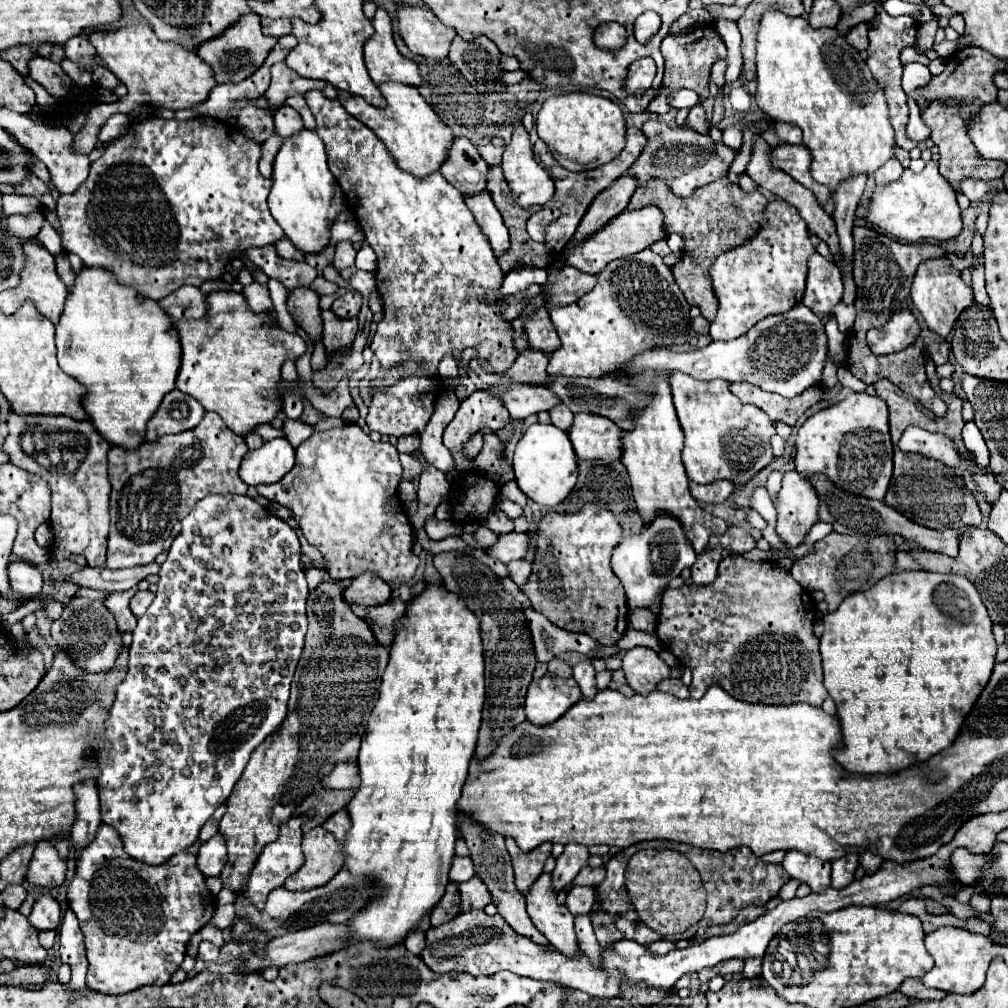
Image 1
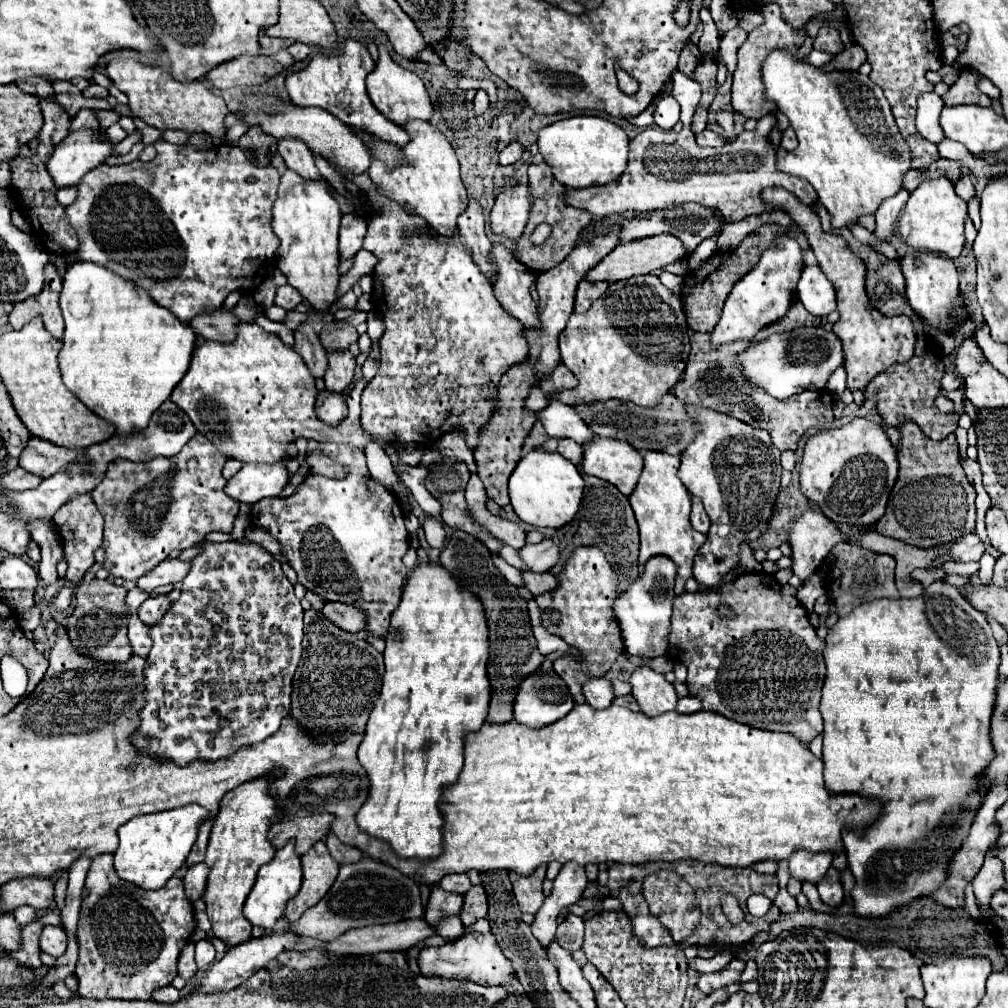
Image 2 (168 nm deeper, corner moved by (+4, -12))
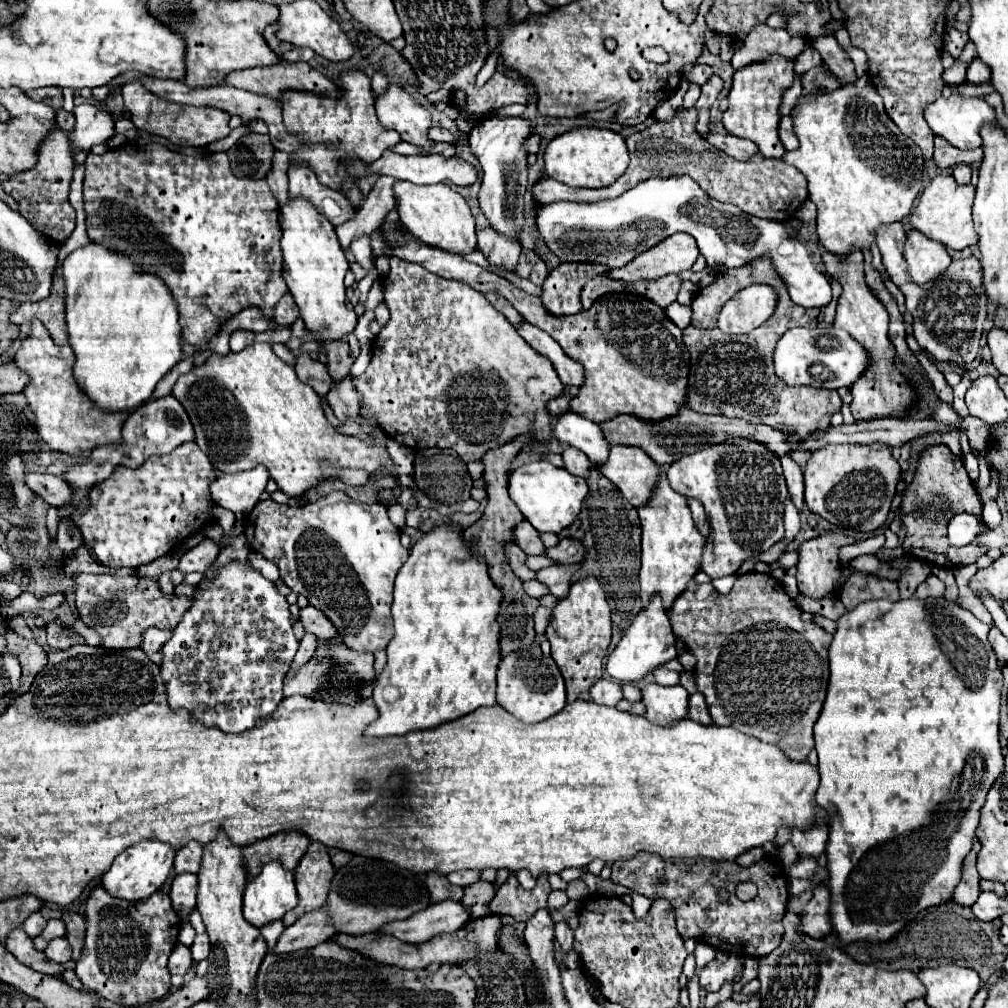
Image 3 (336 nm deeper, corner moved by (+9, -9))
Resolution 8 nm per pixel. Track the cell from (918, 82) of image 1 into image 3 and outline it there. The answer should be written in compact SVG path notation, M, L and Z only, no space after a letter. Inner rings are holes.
M935 137L935 153L933 153L933 161L939 169L947 169L947 167L955 167L961 163L977 163L983 157L983 149L975 149L975 151L961 151L955 149L953 145L949 145L943 137Z

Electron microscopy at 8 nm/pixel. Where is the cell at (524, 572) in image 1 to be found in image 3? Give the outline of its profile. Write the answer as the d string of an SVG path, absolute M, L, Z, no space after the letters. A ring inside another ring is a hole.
M555 565L555 567L547 567L537 571L537 581L545 583L551 591L551 595L555 595L557 599L563 599L569 595L569 587L571 587L571 577L573 573L579 569L581 565Z

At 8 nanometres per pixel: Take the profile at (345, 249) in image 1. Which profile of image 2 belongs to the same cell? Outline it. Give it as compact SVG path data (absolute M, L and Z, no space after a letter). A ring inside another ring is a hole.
M344 214L340 224L340 260L350 260L362 248L366 222L358 214Z

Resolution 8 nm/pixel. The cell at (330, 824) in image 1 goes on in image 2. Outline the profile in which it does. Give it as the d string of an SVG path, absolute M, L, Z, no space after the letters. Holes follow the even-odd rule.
M332 832L326 836L326 846L328 846L332 858L334 858L338 864L352 864L352 862L356 862L356 860L362 858L362 852L360 852L358 848L340 842Z

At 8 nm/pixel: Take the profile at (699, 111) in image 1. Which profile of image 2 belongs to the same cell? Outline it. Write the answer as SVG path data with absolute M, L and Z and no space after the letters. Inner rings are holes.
M706 128L706 130L702 130L702 132L696 134L696 142L698 142L698 146L712 146L714 148L714 146L724 146L726 138L720 136L718 132Z

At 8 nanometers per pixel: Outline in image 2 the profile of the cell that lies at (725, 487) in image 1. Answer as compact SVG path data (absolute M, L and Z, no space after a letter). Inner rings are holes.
M692 498L692 526L704 534L710 528L710 518L708 518L708 514L706 514L706 510L698 498Z

